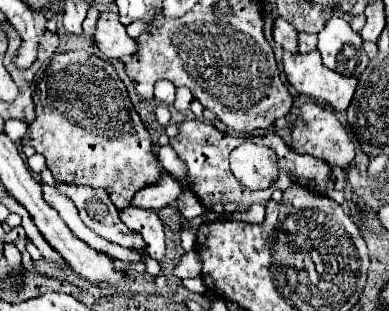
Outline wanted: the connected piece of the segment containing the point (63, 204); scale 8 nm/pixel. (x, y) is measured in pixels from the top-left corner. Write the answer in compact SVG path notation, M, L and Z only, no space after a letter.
M36 178L36 180L40 183L42 191L44 191L44 199L46 199L46 203L58 211L58 215L66 221L66 225L72 229L72 233L74 233L76 237L80 237L82 241L86 241L88 245L92 245L94 249L104 251L104 247L106 247L106 239L98 237L94 231L90 231L90 229L82 223L76 205L74 205L66 195L58 193L58 189L48 187L48 185L43 183L39 178Z

